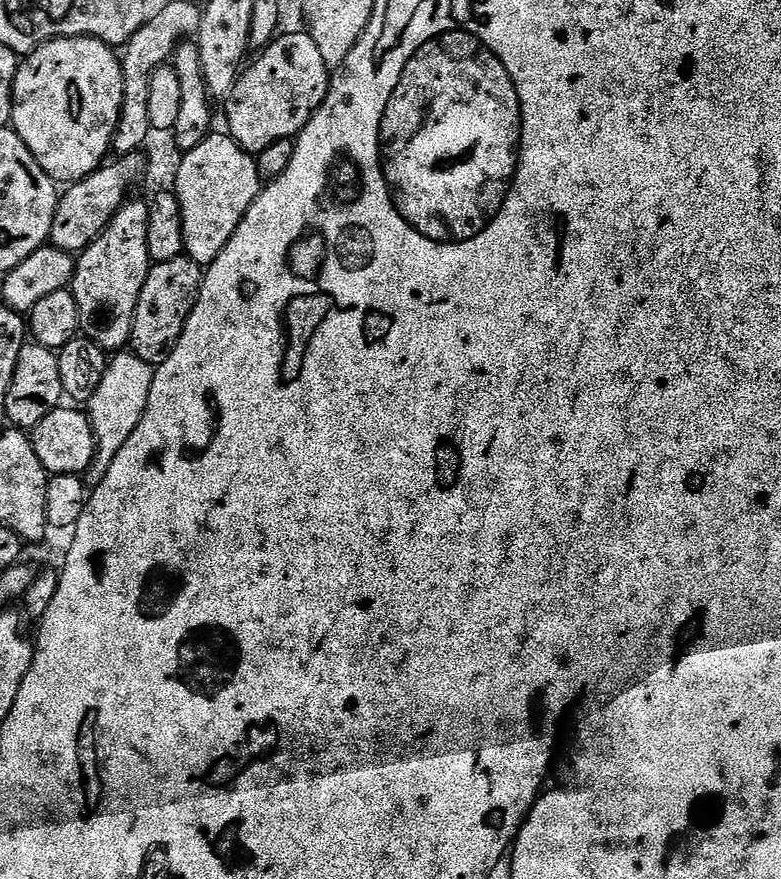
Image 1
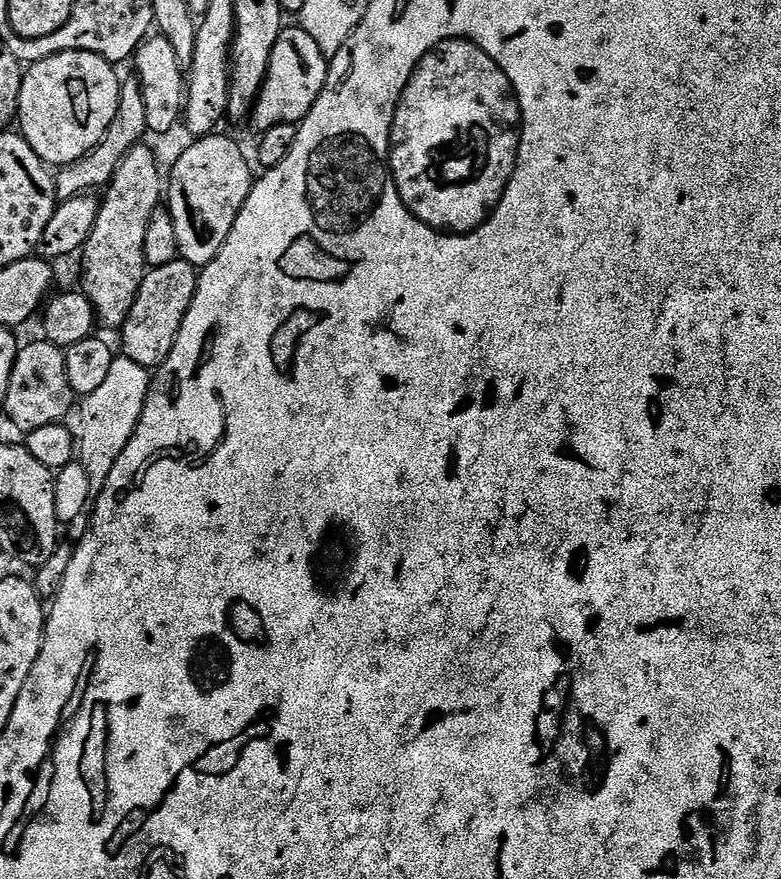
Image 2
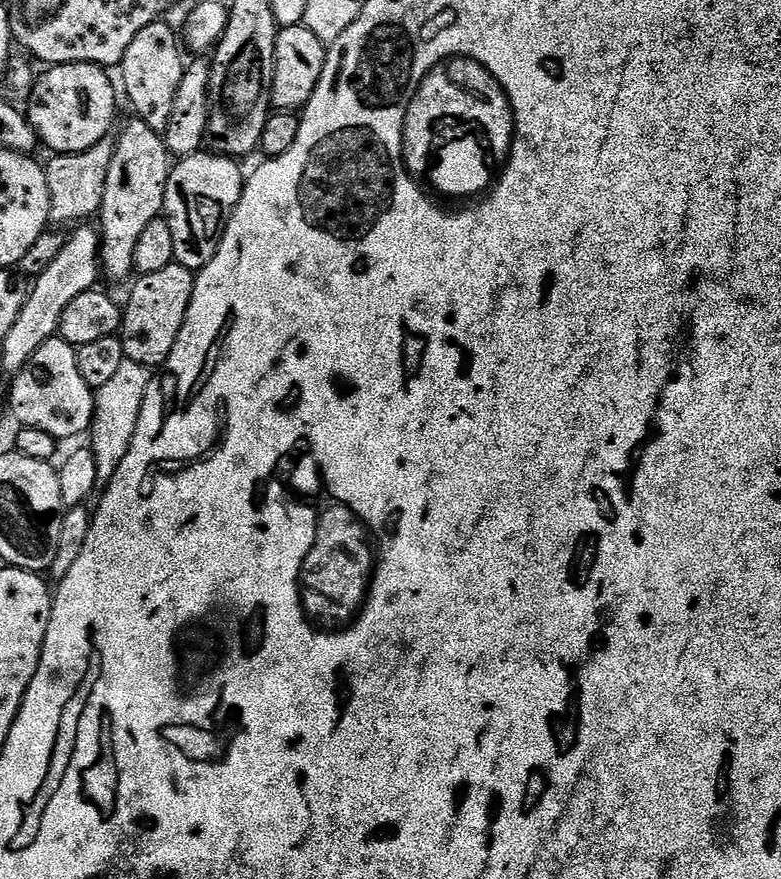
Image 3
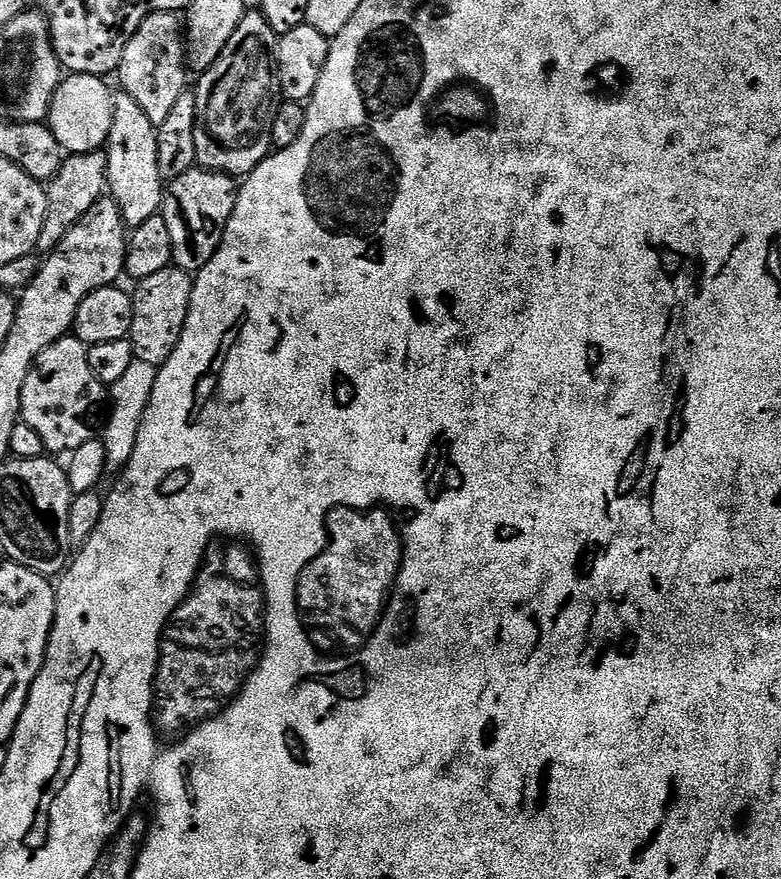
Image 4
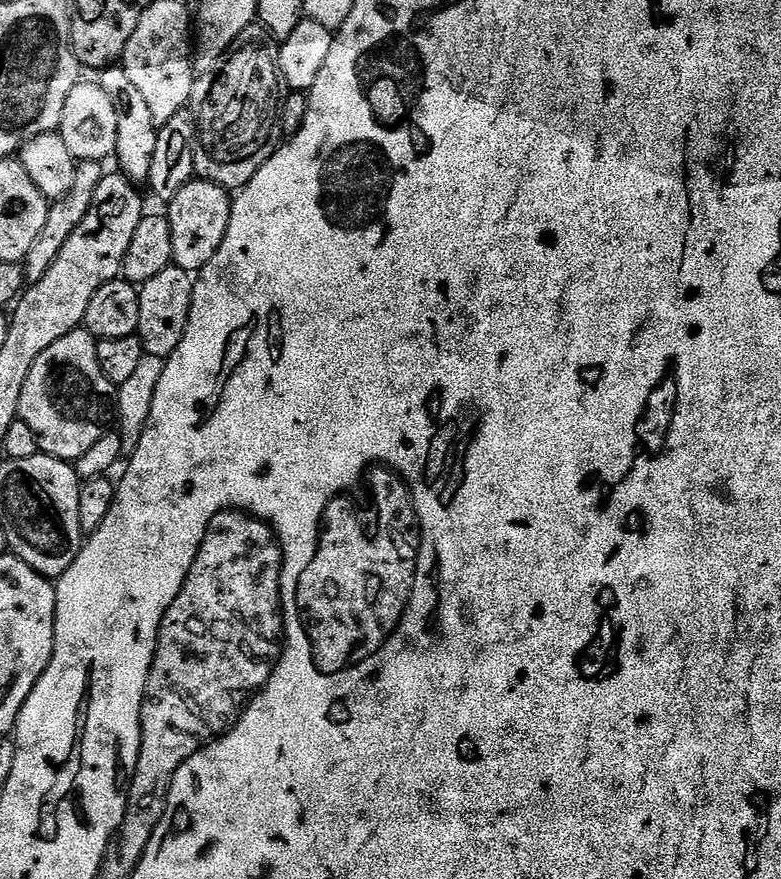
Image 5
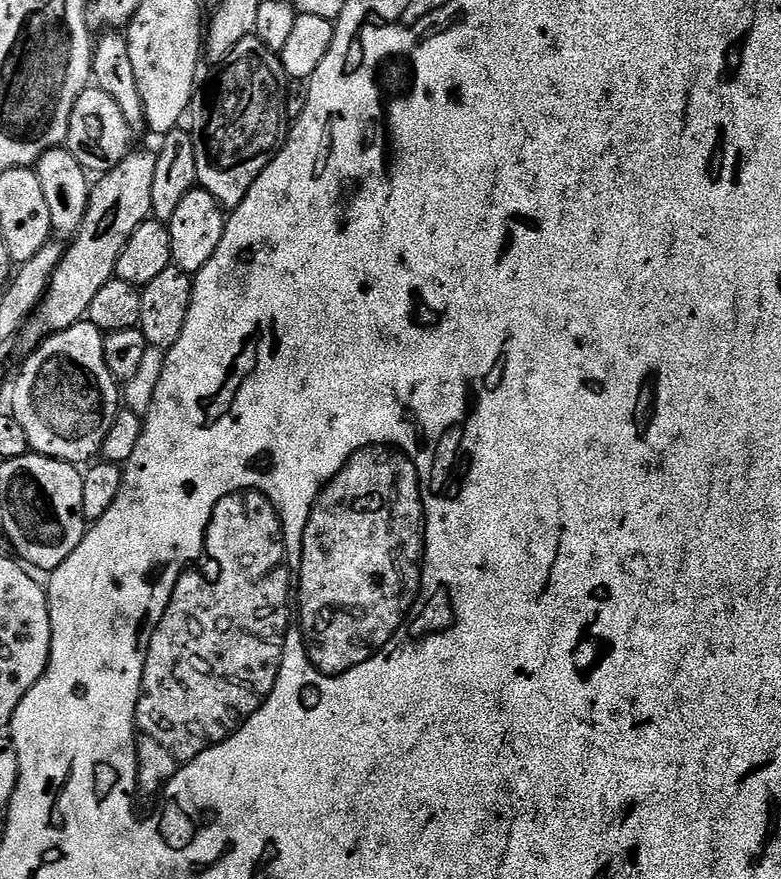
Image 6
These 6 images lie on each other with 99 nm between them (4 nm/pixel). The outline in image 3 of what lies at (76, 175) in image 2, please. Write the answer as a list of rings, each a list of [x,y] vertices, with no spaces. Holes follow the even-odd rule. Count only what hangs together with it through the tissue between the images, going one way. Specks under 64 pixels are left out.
[[[105,138],[99,140],[94,146],[90,146],[90,150],[56,154],[51,157],[52,161],[44,164],[46,186],[50,186],[50,221],[53,225],[72,224],[71,226],[76,226],[81,222],[91,221],[88,219],[91,216],[93,219],[99,213],[102,206],[102,194],[106,194],[106,174],[110,174],[110,162],[114,162],[115,153],[115,143]]]

